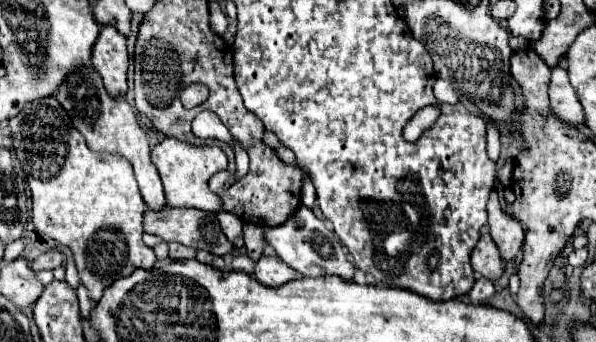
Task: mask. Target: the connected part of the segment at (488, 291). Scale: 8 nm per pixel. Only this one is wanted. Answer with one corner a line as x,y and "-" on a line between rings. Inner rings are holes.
480,277
480,279
474,283
472,291
470,291
470,299
472,299
472,303
486,303
494,293
496,293
496,291
494,291
492,281

